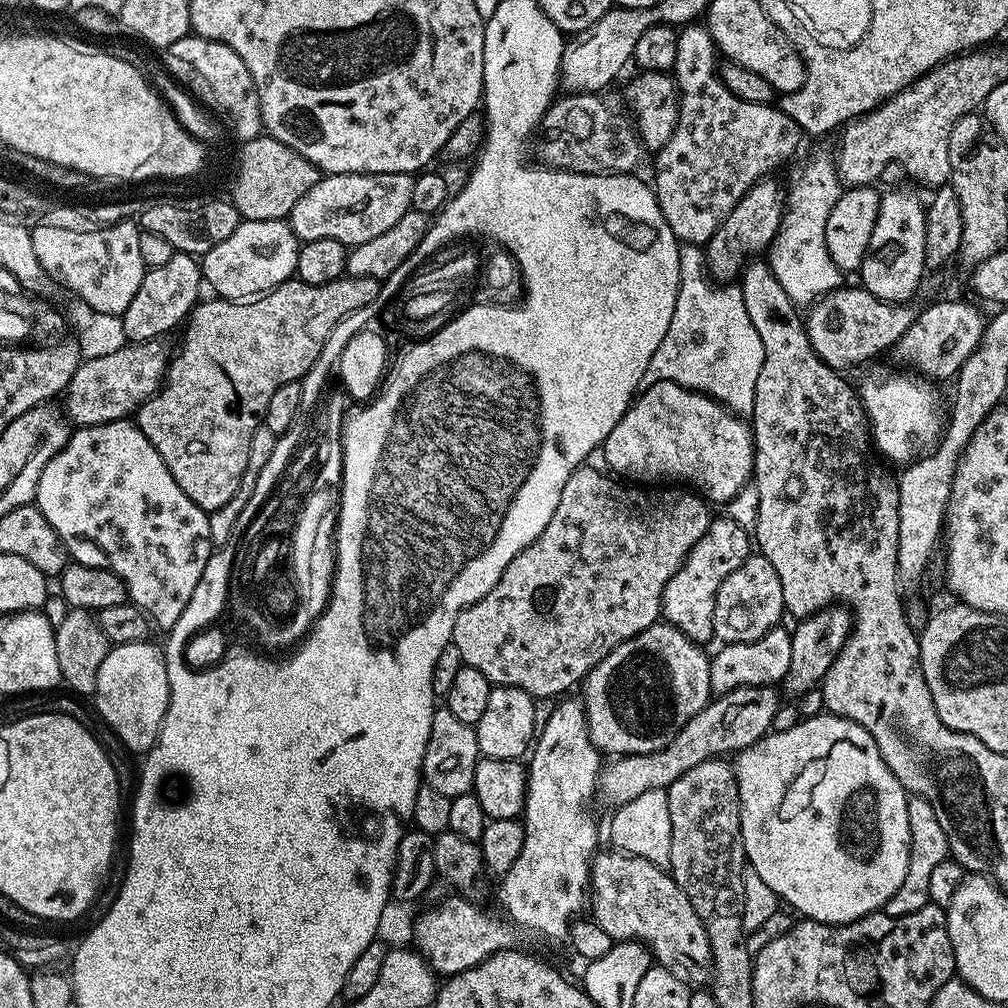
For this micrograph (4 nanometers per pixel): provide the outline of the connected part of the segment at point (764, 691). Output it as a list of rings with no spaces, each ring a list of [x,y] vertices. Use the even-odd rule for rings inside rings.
[[[750,686],[735,688],[709,699],[708,705],[694,714],[694,718],[682,726],[680,733],[666,747],[656,752],[621,756],[613,759],[613,764],[605,763],[598,781],[599,799],[612,804],[613,809],[621,808],[634,802],[638,794],[646,794],[646,790],[668,789],[675,780],[682,778],[682,774],[686,774],[686,770],[698,766],[698,762],[724,758],[747,750],[751,744],[761,743],[775,725],[772,723],[776,720],[776,692],[772,686]]]

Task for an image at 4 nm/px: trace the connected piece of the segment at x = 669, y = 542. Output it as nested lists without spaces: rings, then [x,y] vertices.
[[[591,466],[576,468],[574,474],[570,474],[570,478],[566,478],[566,486],[562,486],[562,498],[558,498],[558,510],[554,510],[554,518],[550,518],[546,530],[542,530],[542,534],[538,534],[538,538],[533,544],[523,548],[512,559],[510,566],[506,566],[502,578],[481,600],[469,604],[458,614],[458,618],[454,622],[451,644],[458,646],[458,654],[462,654],[464,664],[474,670],[482,670],[482,674],[486,674],[486,678],[492,685],[521,688],[534,698],[541,698],[540,696],[563,697],[567,693],[564,691],[574,687],[575,684],[577,687],[588,675],[589,670],[598,662],[602,662],[602,658],[606,658],[606,654],[610,654],[619,644],[634,638],[639,632],[646,630],[661,619],[664,591],[670,578],[674,578],[676,571],[684,564],[688,551],[698,542],[698,538],[702,538],[702,534],[706,534],[710,523],[709,505],[695,491],[685,490],[680,486],[625,486],[623,483],[620,485],[615,482],[620,483],[613,479],[607,471],[599,468]]]

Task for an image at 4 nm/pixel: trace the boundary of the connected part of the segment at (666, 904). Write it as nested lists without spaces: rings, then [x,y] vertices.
[[[619,850],[607,851],[597,851],[590,865],[591,919],[610,934],[613,942],[640,941],[659,967],[670,970],[684,984],[707,985],[712,970],[710,942],[690,898],[682,894],[671,874],[654,862]]]

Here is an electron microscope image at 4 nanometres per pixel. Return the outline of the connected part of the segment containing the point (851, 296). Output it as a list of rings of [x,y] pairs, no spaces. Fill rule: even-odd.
[[[841,286],[835,292],[829,292],[828,295],[820,297],[811,305],[812,313],[806,316],[806,327],[812,348],[820,355],[821,360],[825,360],[831,368],[837,370],[852,368],[855,364],[864,364],[867,360],[874,359],[879,352],[884,352],[887,348],[889,351],[900,341],[902,334],[906,334],[906,330],[912,325],[914,319],[914,312],[908,309],[907,303],[890,304],[870,294],[863,286],[855,287]]]

